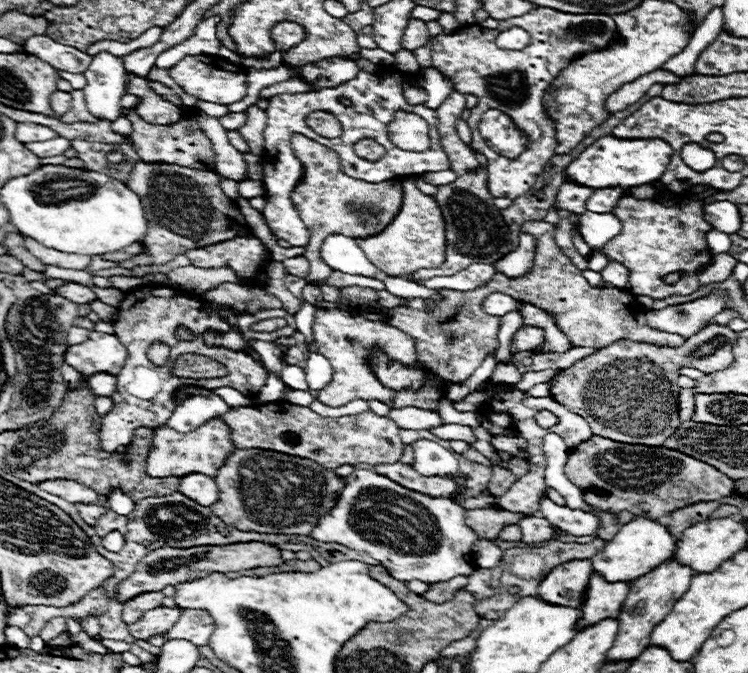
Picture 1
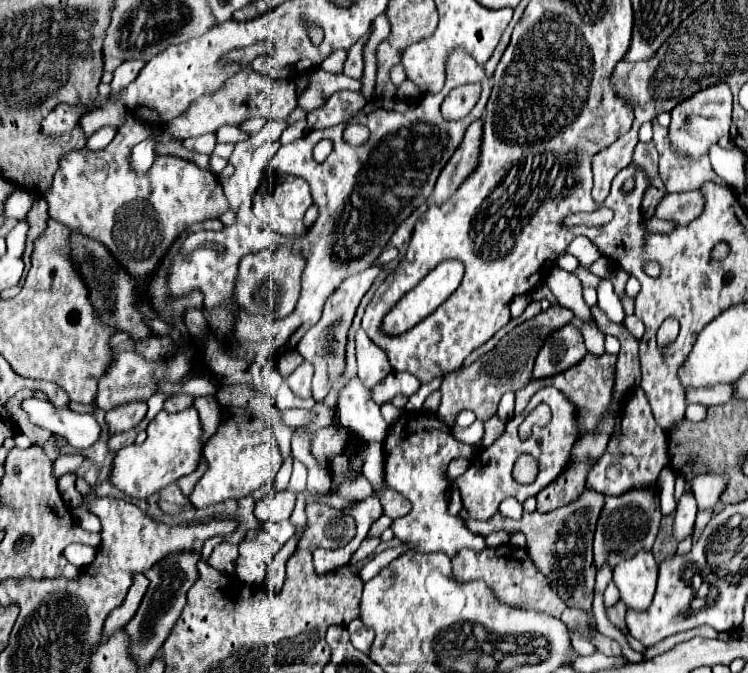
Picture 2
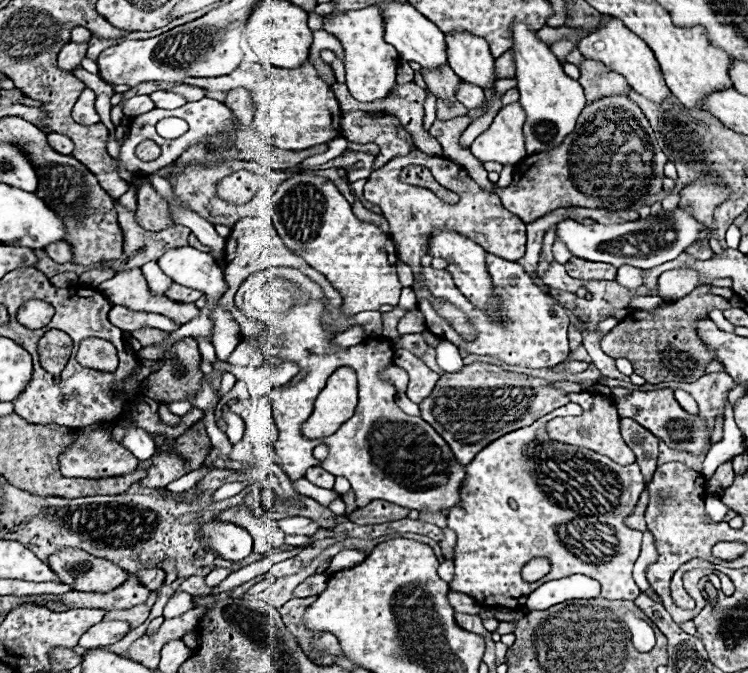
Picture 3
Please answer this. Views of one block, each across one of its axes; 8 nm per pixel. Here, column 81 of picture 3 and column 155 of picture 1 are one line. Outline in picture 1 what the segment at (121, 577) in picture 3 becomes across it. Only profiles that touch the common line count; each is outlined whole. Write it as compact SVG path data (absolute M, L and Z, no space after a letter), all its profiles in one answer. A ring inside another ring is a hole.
M236 542L224 546L192 546L192 548L158 548L154 552L148 552L136 566L136 572L118 584L118 600L126 602L142 592L158 592L168 584L174 586L180 582L208 576L212 572L226 574L226 572L250 570L256 566L278 566L278 564L284 564L282 550L278 546L270 546L264 542Z

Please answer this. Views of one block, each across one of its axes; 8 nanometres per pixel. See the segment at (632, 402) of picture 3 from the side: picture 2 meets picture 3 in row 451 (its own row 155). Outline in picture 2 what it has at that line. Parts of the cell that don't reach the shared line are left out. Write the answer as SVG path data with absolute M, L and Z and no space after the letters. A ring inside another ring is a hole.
M726 82L708 86L704 90L698 90L694 96L686 98L678 106L674 106L670 114L672 114L672 122L670 122L668 134L670 134L672 148L690 160L698 160L700 156L708 154L710 146L716 144L722 136L730 136L732 90Z

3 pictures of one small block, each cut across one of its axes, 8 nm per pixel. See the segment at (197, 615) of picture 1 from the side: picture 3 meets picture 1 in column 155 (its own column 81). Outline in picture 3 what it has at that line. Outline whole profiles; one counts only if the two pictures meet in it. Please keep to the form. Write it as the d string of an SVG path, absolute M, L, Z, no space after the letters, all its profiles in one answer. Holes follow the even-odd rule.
M110 620L110 622L98 622L90 630L86 630L80 638L80 646L84 648L102 648L108 644L114 644L126 636L130 630L130 624L124 620Z

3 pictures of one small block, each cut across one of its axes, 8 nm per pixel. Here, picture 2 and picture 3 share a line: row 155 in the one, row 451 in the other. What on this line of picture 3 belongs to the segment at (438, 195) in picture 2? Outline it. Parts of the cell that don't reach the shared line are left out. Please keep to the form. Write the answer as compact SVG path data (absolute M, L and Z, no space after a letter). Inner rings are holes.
M474 362L460 372L442 374L432 394L420 404L422 418L440 432L452 452L462 464L470 464L472 458L496 438L524 428L544 414L568 404L570 400L558 400L558 390L550 388L546 380L530 378L524 374L504 372L498 366Z

